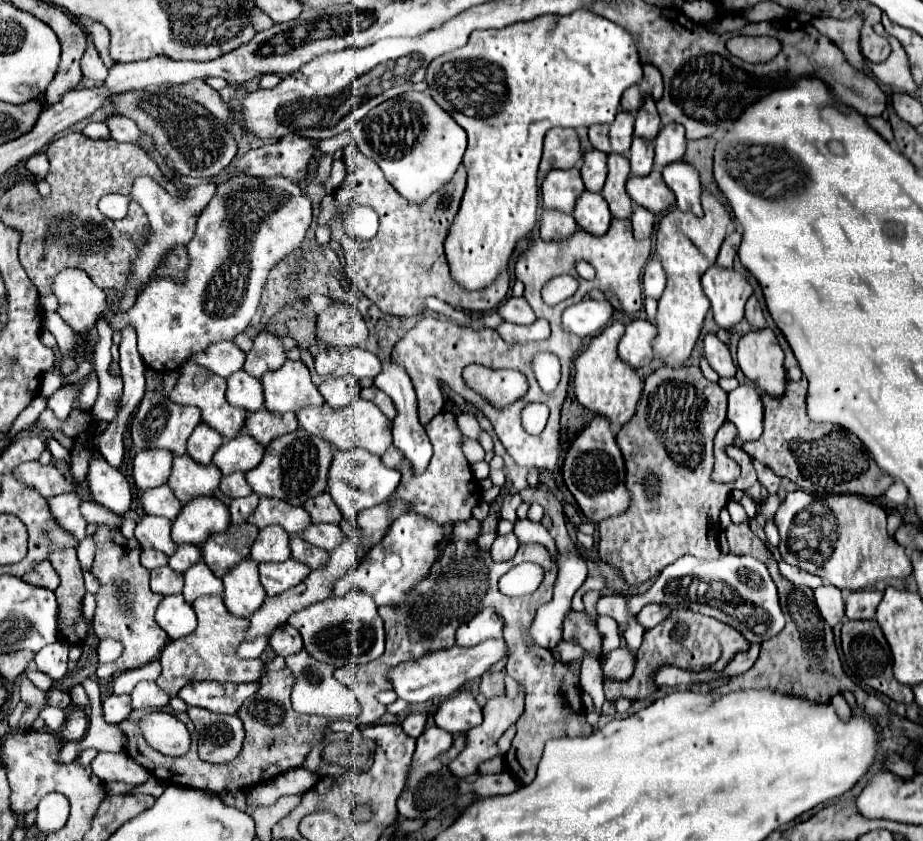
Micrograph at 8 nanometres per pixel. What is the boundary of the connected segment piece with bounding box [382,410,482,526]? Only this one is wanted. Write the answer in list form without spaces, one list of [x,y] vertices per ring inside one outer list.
[[[444,410],[444,412],[436,414],[426,424],[426,434],[434,446],[434,456],[424,474],[410,472],[410,464],[406,464],[406,460],[402,458],[402,454],[398,454],[398,450],[394,446],[382,456],[382,462],[386,462],[386,466],[394,466],[396,470],[402,472],[402,482],[392,498],[396,498],[396,496],[406,498],[412,504],[414,512],[424,514],[442,526],[470,520],[472,508],[482,498],[482,490],[462,452],[462,432],[456,424],[456,416],[452,414],[452,410]]]

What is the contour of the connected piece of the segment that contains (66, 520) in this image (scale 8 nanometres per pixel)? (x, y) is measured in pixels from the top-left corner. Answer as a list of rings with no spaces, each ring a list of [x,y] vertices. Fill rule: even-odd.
[[[76,492],[74,494],[60,494],[60,496],[54,496],[54,498],[48,498],[48,504],[50,504],[50,512],[54,514],[56,522],[64,530],[68,530],[70,534],[74,534],[80,540],[86,536],[88,522],[80,514],[82,500],[80,500],[80,496]]]

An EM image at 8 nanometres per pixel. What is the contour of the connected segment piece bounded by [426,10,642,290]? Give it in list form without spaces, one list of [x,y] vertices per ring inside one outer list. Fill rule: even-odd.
[[[576,10],[568,16],[542,15],[528,22],[514,22],[506,28],[500,30],[476,30],[474,34],[470,34],[470,40],[464,48],[458,48],[450,54],[444,54],[442,58],[436,58],[434,62],[430,62],[428,72],[426,72],[426,82],[428,82],[428,94],[450,114],[454,116],[454,120],[466,130],[468,134],[468,148],[464,154],[464,164],[468,170],[468,186],[460,204],[458,214],[454,216],[454,222],[448,226],[448,234],[444,240],[444,254],[450,266],[450,276],[452,280],[466,288],[466,290],[484,290],[488,288],[506,268],[508,262],[514,254],[514,248],[518,244],[518,240],[526,238],[534,226],[536,226],[536,210],[538,210],[538,186],[536,186],[536,174],[538,174],[538,164],[540,164],[540,156],[542,156],[542,140],[546,130],[554,128],[554,126],[572,126],[572,128],[588,128],[592,124],[612,124],[614,116],[618,112],[620,106],[620,98],[624,94],[626,88],[638,84],[642,80],[642,62],[636,50],[636,44],[630,36],[630,32],[610,20],[606,20],[604,16],[598,16],[590,10]]]

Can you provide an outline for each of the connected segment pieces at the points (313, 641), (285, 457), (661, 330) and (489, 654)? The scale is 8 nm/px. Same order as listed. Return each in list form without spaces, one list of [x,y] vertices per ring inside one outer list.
[[[354,590],[342,598],[326,598],[288,618],[288,624],[296,628],[304,640],[304,650],[318,662],[334,668],[346,664],[366,664],[382,656],[384,652],[384,626],[378,616],[378,608],[368,594]]]
[[[298,428],[294,434],[276,438],[270,446],[266,446],[260,466],[246,472],[246,482],[258,496],[278,498],[290,506],[304,506],[306,500],[326,490],[330,462],[330,446],[326,446],[322,438],[314,438],[312,434],[306,434],[306,430]]]
[[[708,190],[702,192],[702,208],[702,218],[694,218],[694,214],[686,214],[678,208],[672,208],[660,220],[656,230],[656,254],[664,266],[664,272],[668,274],[668,284],[662,298],[658,300],[658,336],[654,340],[654,352],[656,358],[664,360],[666,366],[674,368],[682,366],[690,358],[694,344],[702,332],[704,316],[710,308],[710,302],[702,294],[700,278],[716,262],[716,256],[732,222],[726,208]]]
[[[486,640],[474,648],[452,646],[446,650],[434,650],[434,654],[428,652],[418,660],[402,662],[402,664],[394,666],[386,676],[398,698],[406,700],[408,704],[422,704],[428,700],[448,698],[448,696],[456,694],[466,682],[480,678],[504,654],[508,654],[508,646],[504,640]]]

